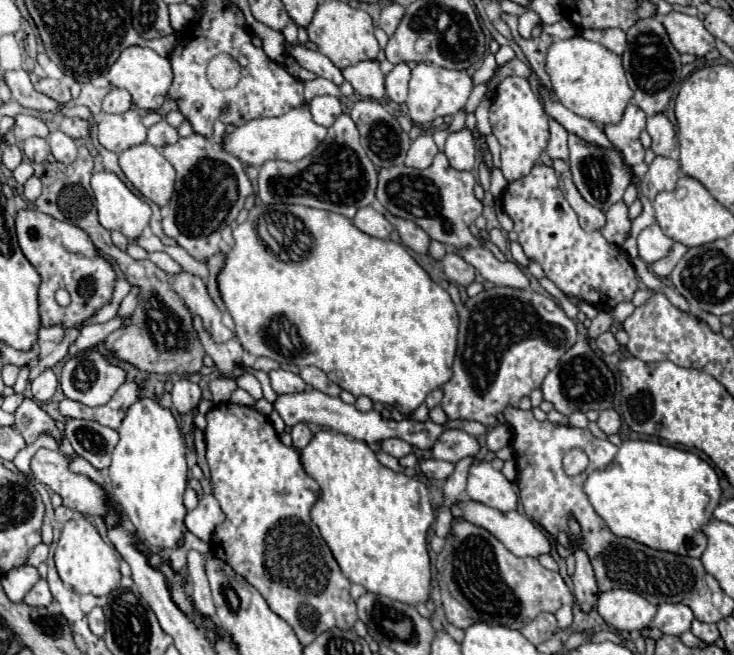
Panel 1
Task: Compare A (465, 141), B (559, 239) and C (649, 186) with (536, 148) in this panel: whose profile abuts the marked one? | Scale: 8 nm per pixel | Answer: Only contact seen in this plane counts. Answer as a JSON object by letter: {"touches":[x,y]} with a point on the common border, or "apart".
{"A":"apart","B":{"touches":[524,176]},"C":"apart"}

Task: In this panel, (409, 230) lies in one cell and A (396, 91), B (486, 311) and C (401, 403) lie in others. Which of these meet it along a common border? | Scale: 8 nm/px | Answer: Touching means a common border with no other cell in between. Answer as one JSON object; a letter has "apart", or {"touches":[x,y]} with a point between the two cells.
{"A":"apart","B":"apart","C":{"touches":[405,246]}}

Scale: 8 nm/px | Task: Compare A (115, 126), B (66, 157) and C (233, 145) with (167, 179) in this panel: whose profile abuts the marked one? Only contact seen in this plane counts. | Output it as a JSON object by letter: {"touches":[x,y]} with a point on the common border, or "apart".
{"A":{"touches":[134,146]},"B":"apart","C":"apart"}

